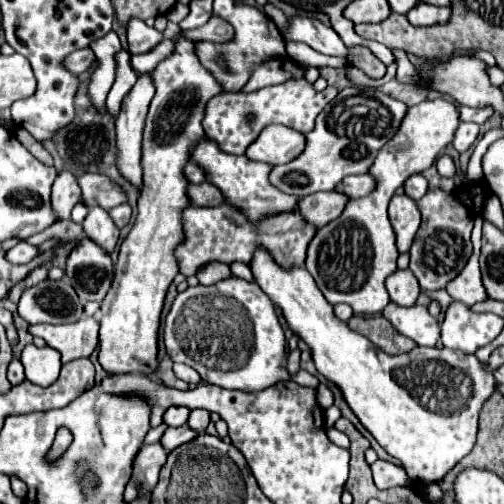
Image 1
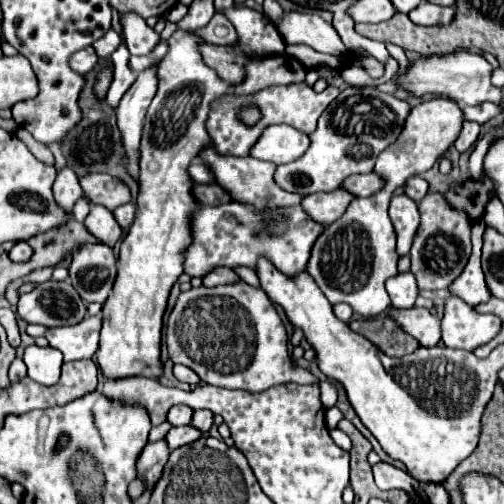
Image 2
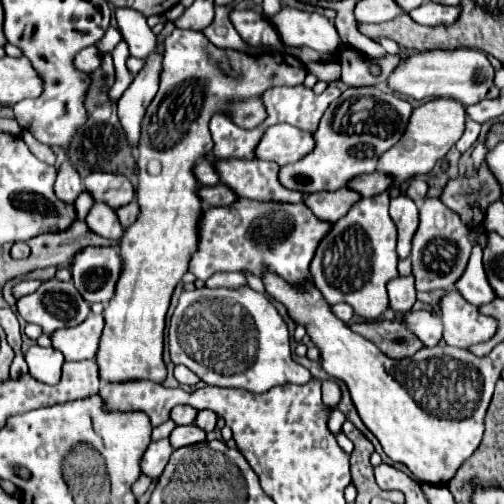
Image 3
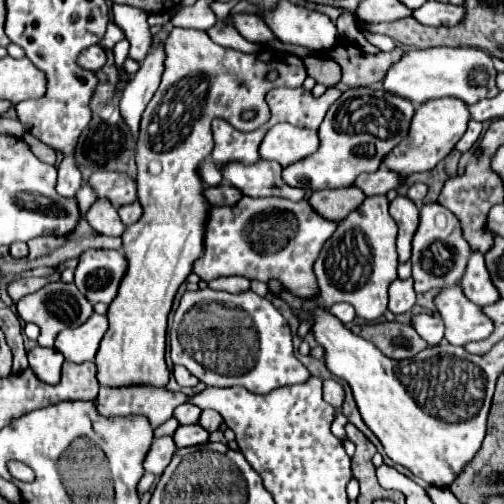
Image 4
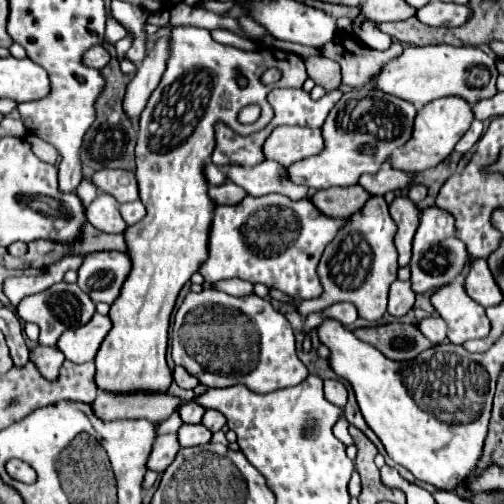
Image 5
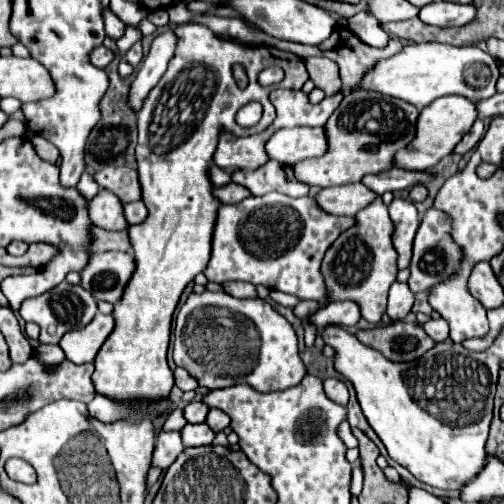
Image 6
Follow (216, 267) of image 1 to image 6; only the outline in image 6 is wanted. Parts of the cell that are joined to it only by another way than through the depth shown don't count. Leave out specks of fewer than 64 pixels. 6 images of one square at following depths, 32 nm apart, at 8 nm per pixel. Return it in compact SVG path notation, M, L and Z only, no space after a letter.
M232 280L232 284L220 284L226 294L232 294L234 298L252 298L256 296L254 284L244 284L240 280Z

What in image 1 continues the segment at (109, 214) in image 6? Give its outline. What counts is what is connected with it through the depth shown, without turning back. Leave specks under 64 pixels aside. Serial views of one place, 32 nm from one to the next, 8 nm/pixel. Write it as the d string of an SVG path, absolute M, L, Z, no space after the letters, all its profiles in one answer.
M92 208L88 212L88 216L82 222L84 232L88 232L88 238L98 244L100 248L104 248L108 254L114 252L114 246L118 242L120 230L114 226L114 222L110 220L108 212L102 208Z

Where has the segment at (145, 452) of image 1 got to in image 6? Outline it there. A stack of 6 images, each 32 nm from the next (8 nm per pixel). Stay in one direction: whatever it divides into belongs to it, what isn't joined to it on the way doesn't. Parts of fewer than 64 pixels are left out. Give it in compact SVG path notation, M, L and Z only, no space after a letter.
M160 432L152 454L152 466L166 470L182 450L184 444L180 440L180 432Z

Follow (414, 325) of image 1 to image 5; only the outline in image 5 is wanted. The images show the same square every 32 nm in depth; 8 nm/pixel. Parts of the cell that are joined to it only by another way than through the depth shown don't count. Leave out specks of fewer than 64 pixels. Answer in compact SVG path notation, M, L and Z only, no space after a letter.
M426 316L422 320L416 322L416 326L420 328L420 332L432 342L432 344L440 344L446 338L446 322L442 318L434 318L434 316Z

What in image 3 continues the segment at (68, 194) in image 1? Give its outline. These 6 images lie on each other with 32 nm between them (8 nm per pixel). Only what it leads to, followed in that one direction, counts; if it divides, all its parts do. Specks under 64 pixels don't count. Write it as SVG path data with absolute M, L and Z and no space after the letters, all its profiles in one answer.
M64 162L62 168L58 170L58 178L54 184L54 192L56 192L58 200L62 200L64 204L74 204L82 190L84 188L82 188L78 172L72 168L70 162Z

